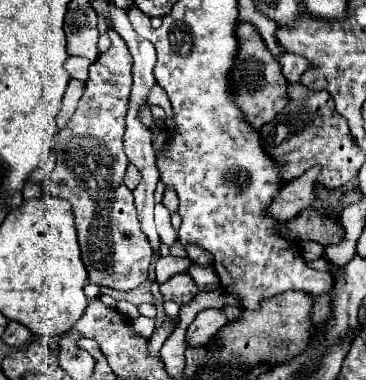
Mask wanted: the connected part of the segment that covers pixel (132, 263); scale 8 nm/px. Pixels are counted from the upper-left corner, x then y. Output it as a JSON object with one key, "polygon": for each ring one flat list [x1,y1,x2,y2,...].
{"polygon":[[108,27,112,45,90,65,86,91,68,125,56,135,56,167,44,183,46,195,64,197,74,207,78,243,88,279,118,291,130,291,148,279,152,247,140,231,132,191,124,185,126,111,132,89,132,55]]}

